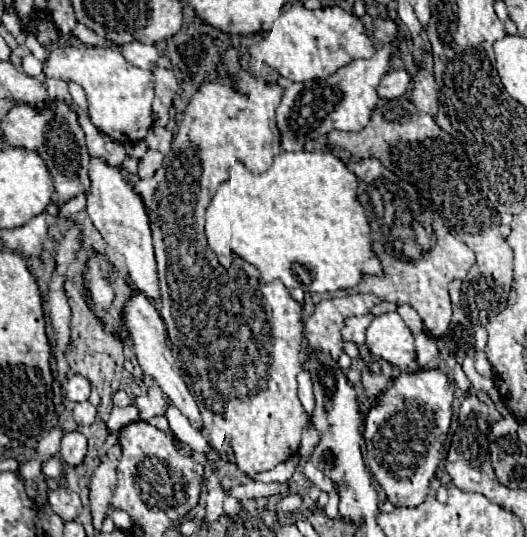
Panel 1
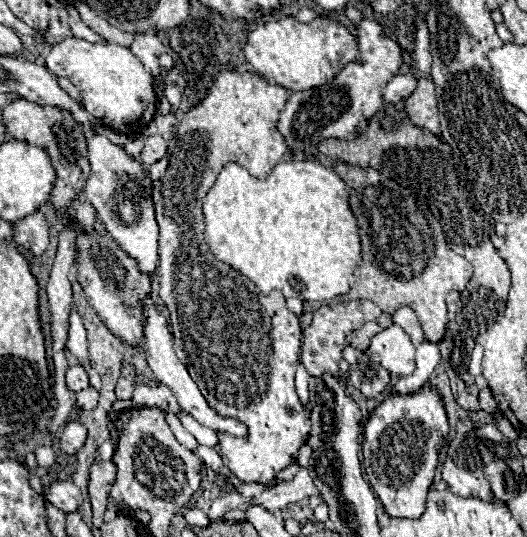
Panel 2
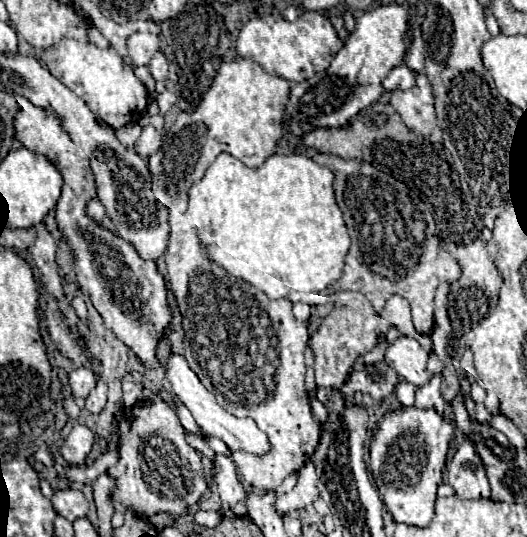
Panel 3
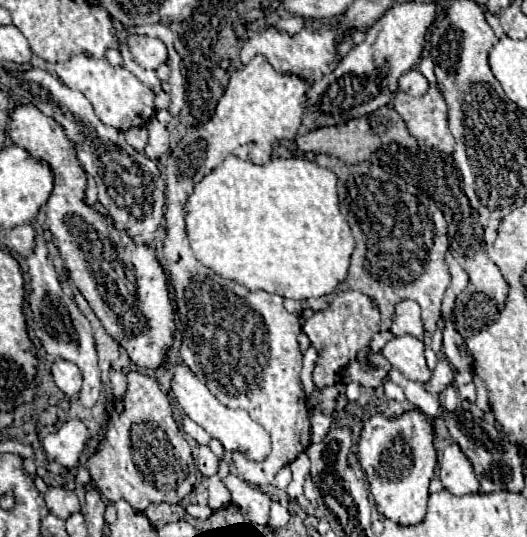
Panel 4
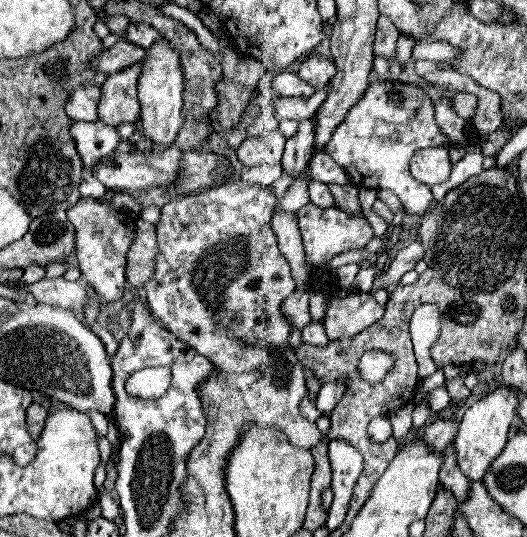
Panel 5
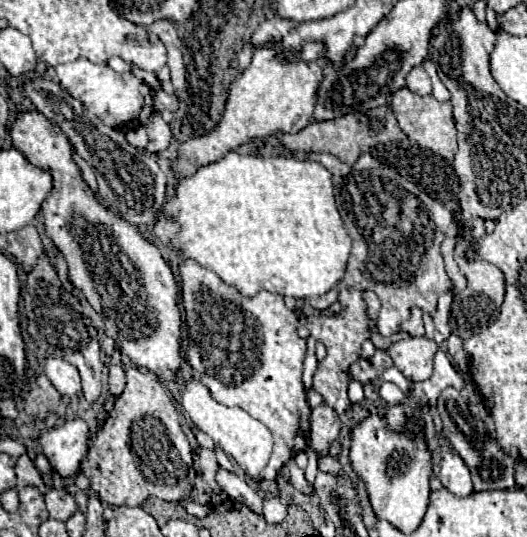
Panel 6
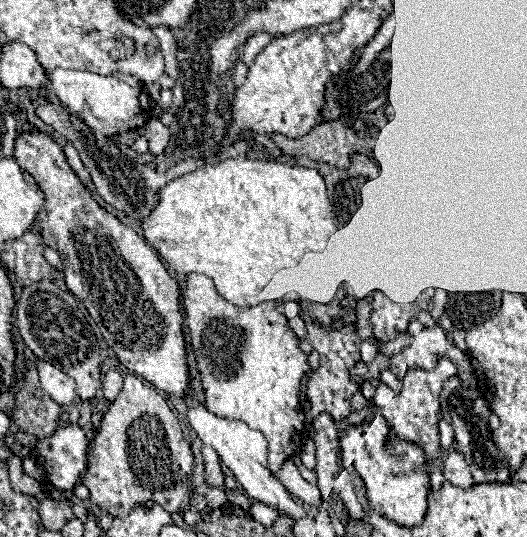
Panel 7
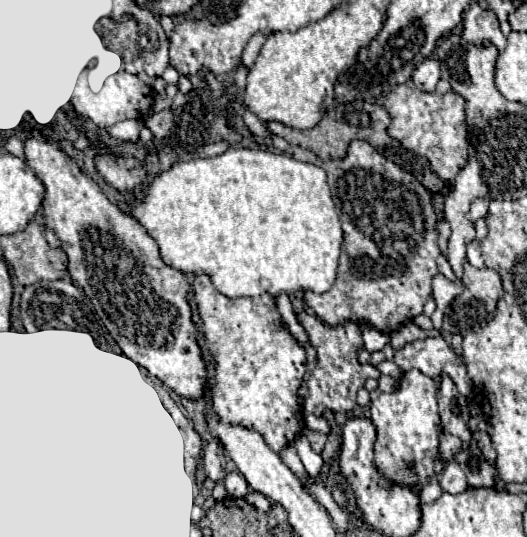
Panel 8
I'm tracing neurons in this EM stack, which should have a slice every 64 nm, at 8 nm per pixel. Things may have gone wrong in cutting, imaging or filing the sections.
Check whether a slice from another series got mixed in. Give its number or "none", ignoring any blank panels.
5

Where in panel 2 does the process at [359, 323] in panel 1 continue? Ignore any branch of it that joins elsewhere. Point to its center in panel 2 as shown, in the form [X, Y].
[360, 340]

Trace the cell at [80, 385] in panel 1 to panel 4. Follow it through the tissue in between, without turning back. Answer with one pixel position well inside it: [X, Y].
[68, 378]

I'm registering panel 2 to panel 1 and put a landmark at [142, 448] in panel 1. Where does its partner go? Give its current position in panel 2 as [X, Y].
[144, 438]

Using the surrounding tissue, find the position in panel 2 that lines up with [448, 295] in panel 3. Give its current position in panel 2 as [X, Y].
[456, 300]

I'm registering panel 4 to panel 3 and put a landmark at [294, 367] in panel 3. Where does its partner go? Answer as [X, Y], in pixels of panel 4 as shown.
[286, 362]

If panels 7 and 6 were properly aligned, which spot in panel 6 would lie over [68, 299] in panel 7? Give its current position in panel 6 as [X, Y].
[71, 292]

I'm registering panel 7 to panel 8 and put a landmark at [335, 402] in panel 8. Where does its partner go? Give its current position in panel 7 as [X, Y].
[332, 409]

